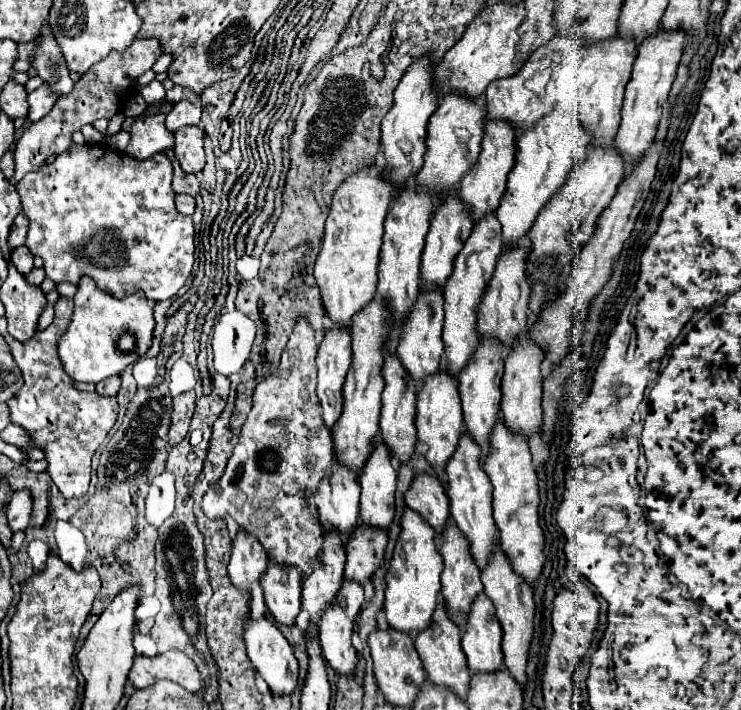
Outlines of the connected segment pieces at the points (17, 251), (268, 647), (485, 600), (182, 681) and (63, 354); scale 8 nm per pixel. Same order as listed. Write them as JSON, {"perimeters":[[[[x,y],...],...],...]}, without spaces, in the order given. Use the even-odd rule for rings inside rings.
{"perimeters":[[[[18,246],[12,250],[12,264],[16,266],[16,270],[20,270],[20,274],[28,274],[34,266],[32,266],[32,252],[26,246]]],[[[248,616],[246,622],[244,622],[244,634],[242,636],[244,636],[244,642],[246,642],[248,656],[250,656],[252,664],[256,666],[260,676],[266,680],[270,690],[280,692],[280,694],[292,694],[298,686],[298,662],[292,654],[292,646],[280,634],[280,630],[268,618]]],[[[484,592],[472,602],[462,632],[462,650],[472,672],[494,672],[502,668],[502,626],[492,600]]],[[[168,650],[154,658],[146,656],[134,658],[134,666],[128,676],[128,682],[134,688],[152,686],[162,678],[172,680],[190,692],[198,692],[200,688],[200,674],[196,670],[196,664],[180,650]]],[[[88,276],[80,278],[76,288],[78,290],[74,296],[74,312],[70,324],[66,332],[58,338],[58,358],[72,380],[98,384],[100,380],[120,374],[124,370],[124,350],[118,346],[118,340],[124,334],[130,334],[134,338],[134,352],[138,356],[146,354],[152,344],[154,316],[148,300],[144,298],[144,294],[140,294],[140,290],[118,300],[98,290],[94,280]]]]}

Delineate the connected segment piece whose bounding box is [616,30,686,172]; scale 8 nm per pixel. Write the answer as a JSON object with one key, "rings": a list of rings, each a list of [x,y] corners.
{"rings":[[[660,30],[656,38],[644,38],[644,42],[640,42],[638,46],[638,58],[634,62],[632,78],[624,94],[622,124],[616,136],[616,146],[620,148],[622,158],[626,160],[626,172],[630,172],[632,166],[638,162],[640,154],[652,146],[652,138],[656,136],[660,120],[662,120],[664,102],[676,78],[676,68],[678,68],[684,44],[686,44],[684,34],[668,34],[666,30]]]}

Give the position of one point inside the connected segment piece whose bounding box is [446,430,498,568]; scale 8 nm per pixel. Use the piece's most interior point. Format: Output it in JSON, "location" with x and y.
{"location":[469,489]}

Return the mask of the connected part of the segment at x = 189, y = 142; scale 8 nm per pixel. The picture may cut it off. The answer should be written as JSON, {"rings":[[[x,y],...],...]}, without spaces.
{"rings":[[[184,126],[174,132],[176,148],[174,156],[180,162],[180,168],[188,174],[196,174],[204,168],[204,130],[198,126]]]}

